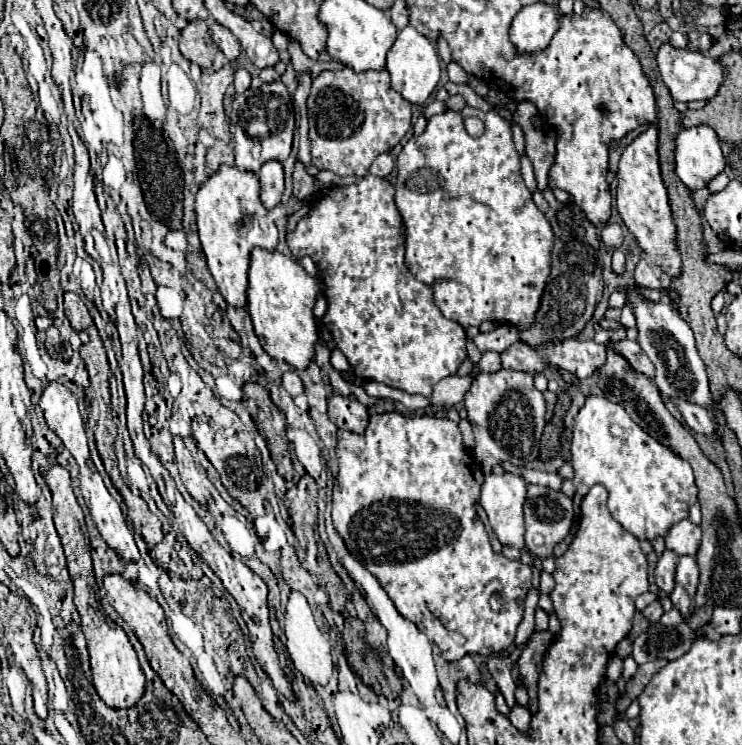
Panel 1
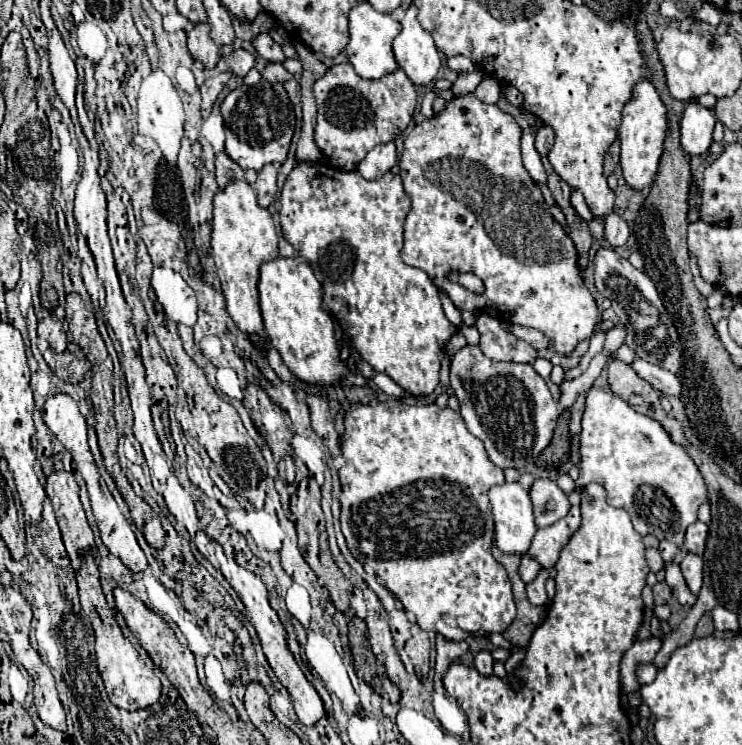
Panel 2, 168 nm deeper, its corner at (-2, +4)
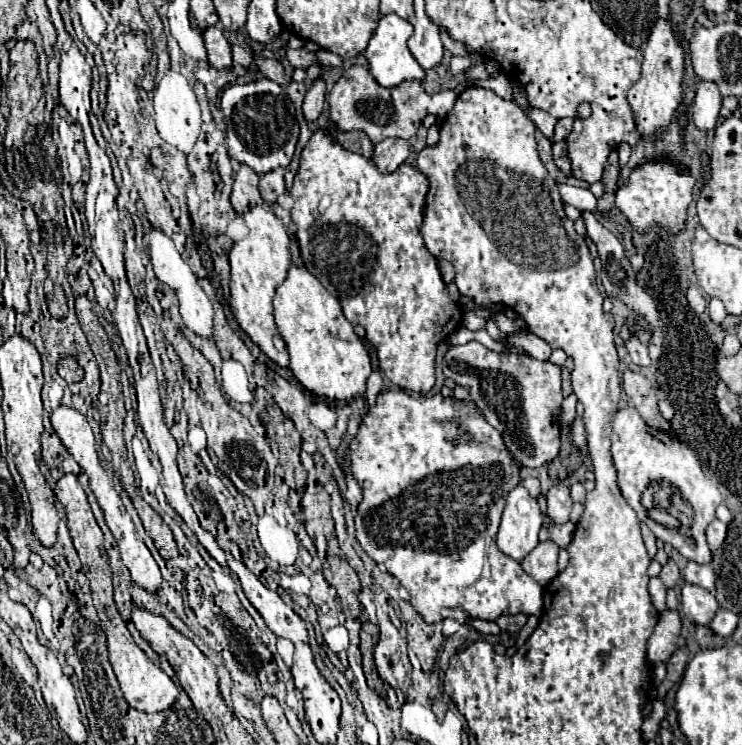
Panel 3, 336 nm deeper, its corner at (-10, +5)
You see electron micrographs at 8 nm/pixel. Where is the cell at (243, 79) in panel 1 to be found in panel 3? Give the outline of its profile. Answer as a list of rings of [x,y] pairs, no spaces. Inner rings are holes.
[[[232,45],[232,59],[234,59],[234,63],[248,67],[252,63],[252,53],[242,45]]]

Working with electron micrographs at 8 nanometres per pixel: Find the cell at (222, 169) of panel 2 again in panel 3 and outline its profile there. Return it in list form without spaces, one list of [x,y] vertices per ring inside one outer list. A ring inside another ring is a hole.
[[[240,165],[240,171],[234,175],[234,187],[232,187],[232,207],[238,215],[246,213],[252,205],[262,205],[262,197],[258,193],[258,181],[260,177],[246,165]]]

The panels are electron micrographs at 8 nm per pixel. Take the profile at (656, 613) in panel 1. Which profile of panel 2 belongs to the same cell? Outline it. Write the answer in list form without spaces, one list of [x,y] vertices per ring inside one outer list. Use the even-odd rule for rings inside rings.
[[[658,582],[652,590],[654,590],[654,606],[666,604],[670,600],[670,588],[664,582]]]

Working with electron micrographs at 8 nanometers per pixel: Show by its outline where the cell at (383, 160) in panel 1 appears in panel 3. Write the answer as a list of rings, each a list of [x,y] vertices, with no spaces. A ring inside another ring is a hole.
[[[384,139],[376,145],[372,159],[378,165],[378,169],[382,169],[382,173],[392,173],[406,161],[408,153],[410,147],[404,139]]]

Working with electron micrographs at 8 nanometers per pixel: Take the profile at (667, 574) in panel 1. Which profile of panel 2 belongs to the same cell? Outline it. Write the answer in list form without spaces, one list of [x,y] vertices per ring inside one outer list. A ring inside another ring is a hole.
[[[676,562],[668,564],[666,566],[666,584],[670,586],[672,594],[678,598],[678,602],[686,608],[690,608],[694,602],[696,602],[696,596],[690,594],[688,586],[686,586],[686,580],[682,578],[682,572],[680,572],[680,566]]]

